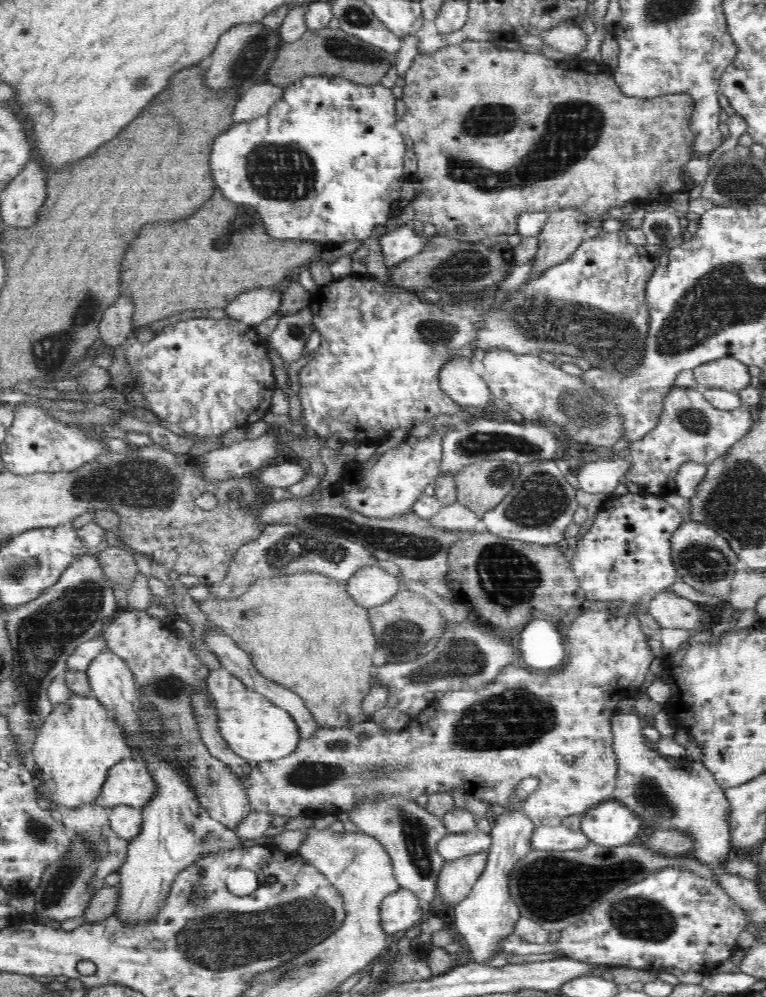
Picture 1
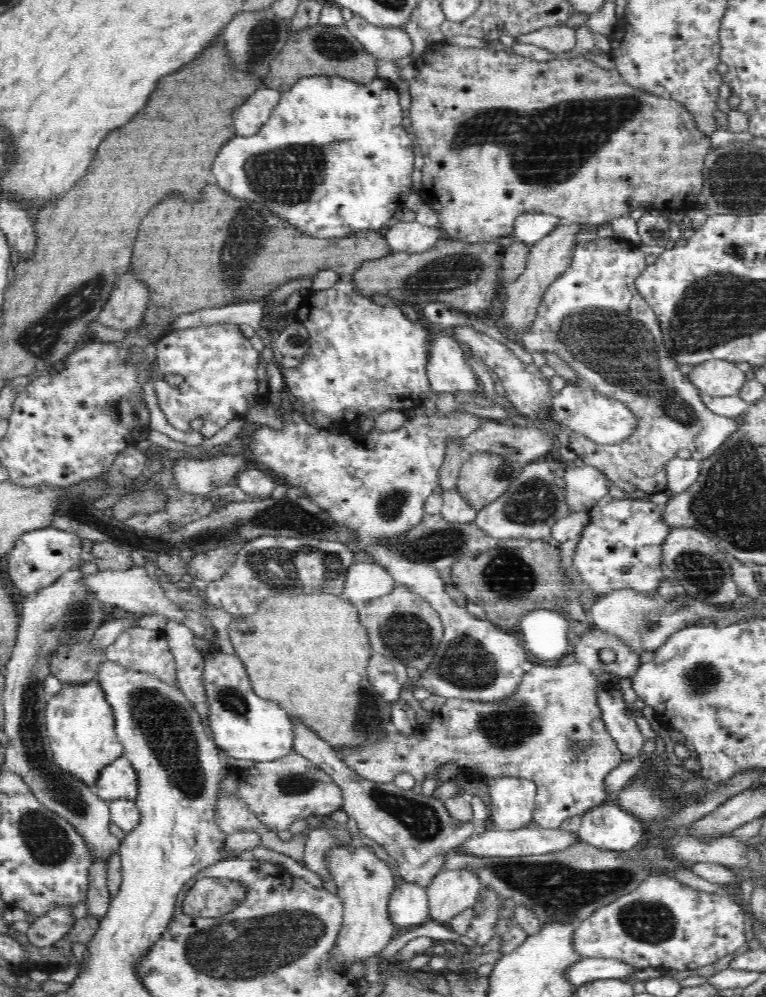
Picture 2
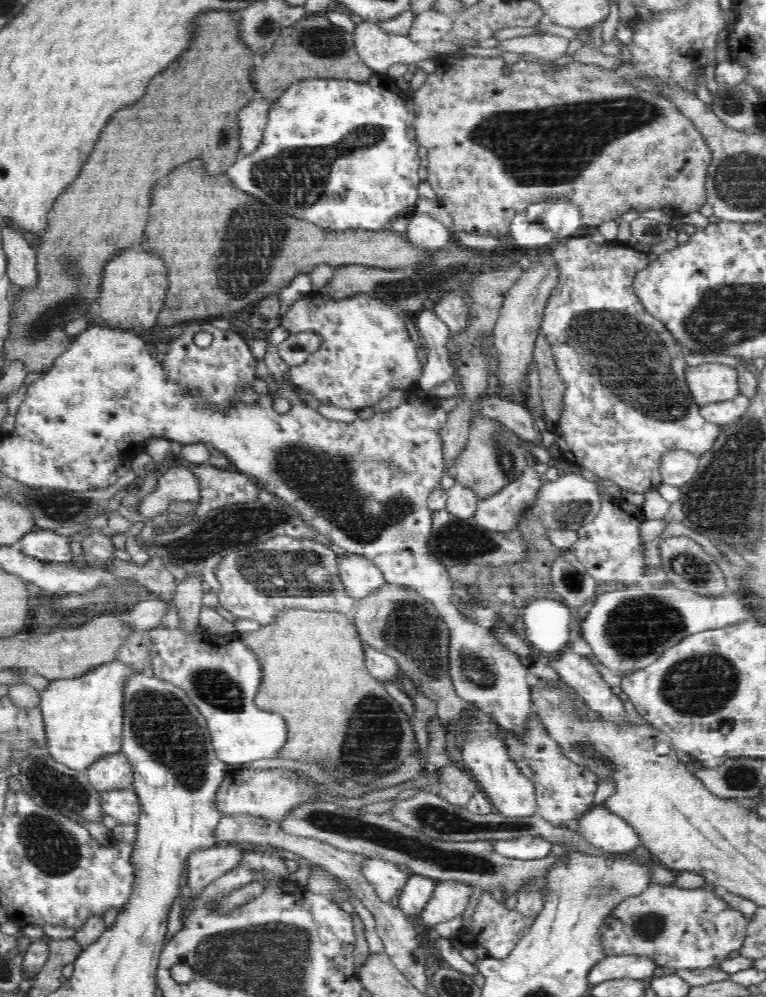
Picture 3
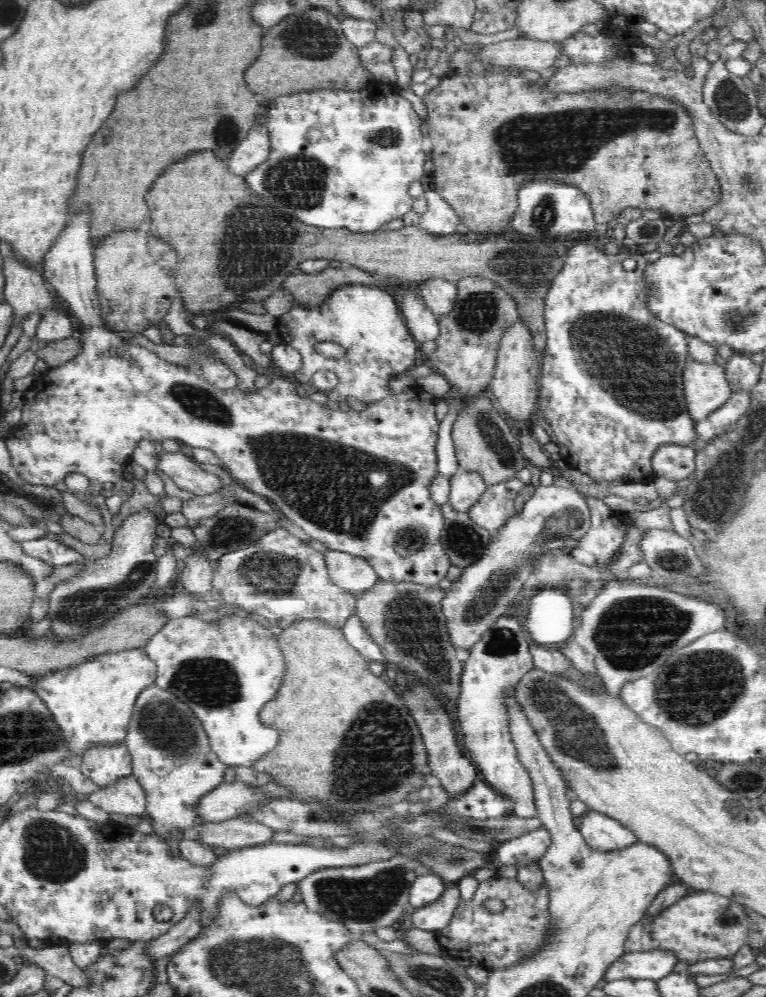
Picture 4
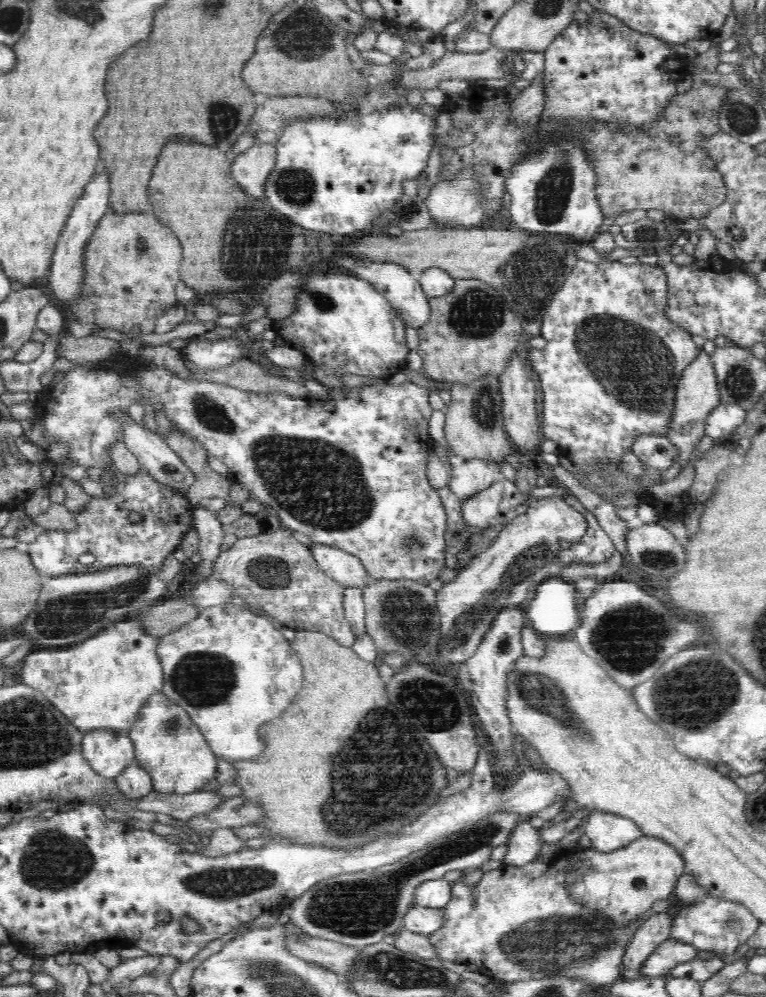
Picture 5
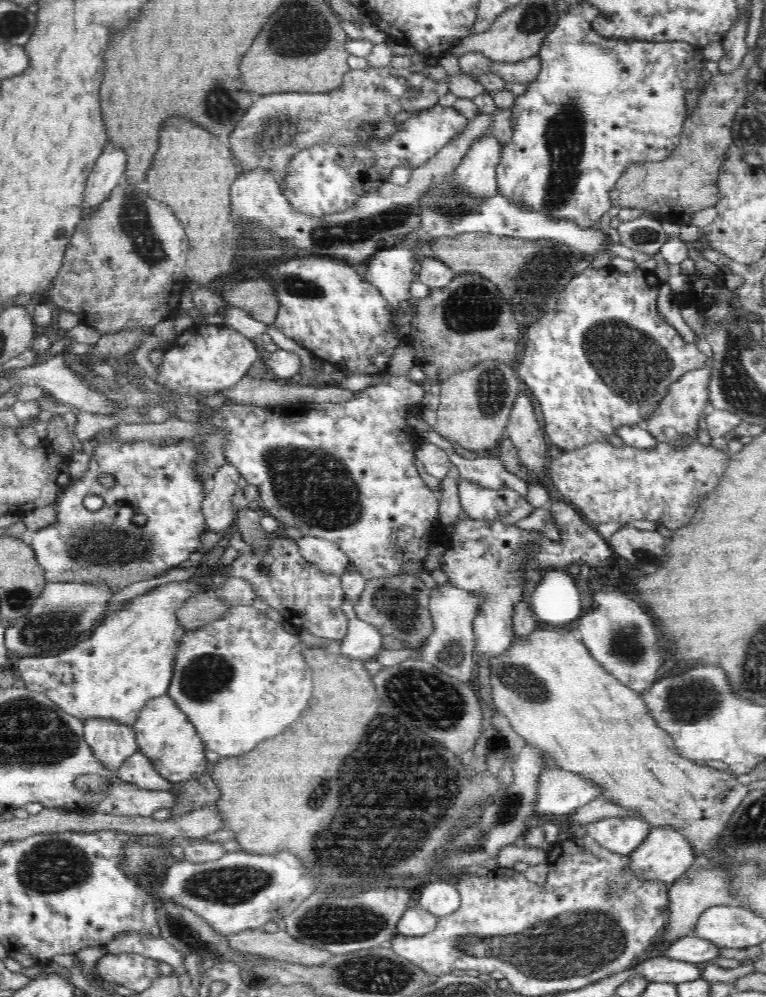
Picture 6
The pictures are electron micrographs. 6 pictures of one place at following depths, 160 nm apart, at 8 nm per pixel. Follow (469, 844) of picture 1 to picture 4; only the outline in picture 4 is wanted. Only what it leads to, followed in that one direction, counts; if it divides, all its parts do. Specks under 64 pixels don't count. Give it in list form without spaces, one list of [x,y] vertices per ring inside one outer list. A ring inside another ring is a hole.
[[[540,826],[523,836],[504,841],[494,854],[501,866],[517,862],[522,862],[526,866],[544,856],[551,843],[552,836],[548,829]]]

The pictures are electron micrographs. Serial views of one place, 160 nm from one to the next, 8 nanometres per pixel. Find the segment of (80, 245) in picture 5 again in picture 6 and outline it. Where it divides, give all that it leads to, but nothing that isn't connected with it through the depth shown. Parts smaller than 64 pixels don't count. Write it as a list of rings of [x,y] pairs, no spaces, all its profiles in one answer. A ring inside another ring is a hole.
[[[108,144],[102,150],[102,156],[96,160],[94,170],[88,178],[86,184],[86,194],[84,194],[84,214],[90,214],[98,204],[102,204],[104,198],[108,198],[108,194],[122,184],[122,176],[126,170],[126,154]]]

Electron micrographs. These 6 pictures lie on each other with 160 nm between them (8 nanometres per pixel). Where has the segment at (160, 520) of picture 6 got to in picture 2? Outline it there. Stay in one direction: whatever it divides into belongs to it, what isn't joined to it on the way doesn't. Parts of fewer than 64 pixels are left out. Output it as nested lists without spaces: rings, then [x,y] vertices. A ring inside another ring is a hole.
[[[50,526],[28,531],[19,536],[8,556],[8,576],[12,584],[20,592],[28,592],[28,594],[20,594],[19,600],[26,599],[30,592],[34,594],[51,585],[67,571],[77,567],[80,560],[86,557],[82,552],[81,540],[82,538],[71,532]]]

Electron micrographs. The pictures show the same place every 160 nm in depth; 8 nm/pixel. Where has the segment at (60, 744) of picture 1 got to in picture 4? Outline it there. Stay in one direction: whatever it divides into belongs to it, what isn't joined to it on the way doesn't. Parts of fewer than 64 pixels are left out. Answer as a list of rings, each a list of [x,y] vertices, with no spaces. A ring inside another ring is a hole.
[[[133,648],[96,655],[76,666],[50,671],[44,676],[38,676],[32,688],[46,703],[54,722],[58,723],[62,735],[66,737],[70,758],[76,758],[79,762],[81,754],[90,747],[124,743],[136,700],[150,684],[155,684],[156,674],[157,668],[144,648]]]

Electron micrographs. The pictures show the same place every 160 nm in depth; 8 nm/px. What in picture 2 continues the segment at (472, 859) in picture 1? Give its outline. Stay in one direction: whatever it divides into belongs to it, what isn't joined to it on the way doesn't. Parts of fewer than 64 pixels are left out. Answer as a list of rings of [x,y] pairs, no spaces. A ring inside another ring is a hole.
[[[441,870],[427,886],[429,920],[447,922],[477,902],[479,878],[469,870]]]

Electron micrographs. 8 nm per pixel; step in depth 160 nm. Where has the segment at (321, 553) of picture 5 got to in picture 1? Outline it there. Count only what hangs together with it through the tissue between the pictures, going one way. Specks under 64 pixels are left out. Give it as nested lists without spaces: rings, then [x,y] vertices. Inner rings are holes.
[[[366,565],[346,582],[347,593],[366,609],[387,603],[402,586],[392,574],[376,565]]]

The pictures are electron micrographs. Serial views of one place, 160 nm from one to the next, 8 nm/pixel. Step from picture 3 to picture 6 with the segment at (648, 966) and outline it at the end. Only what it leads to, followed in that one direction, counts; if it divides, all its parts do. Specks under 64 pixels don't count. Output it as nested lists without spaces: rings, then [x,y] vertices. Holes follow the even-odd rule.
[[[696,935],[682,936],[674,940],[661,954],[662,957],[687,963],[705,964],[720,956],[720,946]]]

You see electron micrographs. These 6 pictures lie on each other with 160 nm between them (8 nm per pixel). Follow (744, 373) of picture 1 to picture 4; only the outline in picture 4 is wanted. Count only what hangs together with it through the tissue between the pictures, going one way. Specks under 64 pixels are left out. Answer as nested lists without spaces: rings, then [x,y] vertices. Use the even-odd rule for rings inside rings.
[[[687,361],[683,371],[683,393],[690,418],[696,423],[704,420],[732,394],[724,366]]]

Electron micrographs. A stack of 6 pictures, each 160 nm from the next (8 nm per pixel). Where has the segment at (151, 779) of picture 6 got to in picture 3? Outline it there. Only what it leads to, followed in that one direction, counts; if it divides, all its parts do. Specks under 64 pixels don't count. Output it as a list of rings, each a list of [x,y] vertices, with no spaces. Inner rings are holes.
[[[110,790],[100,793],[100,807],[120,824],[137,824],[142,808],[134,790]]]

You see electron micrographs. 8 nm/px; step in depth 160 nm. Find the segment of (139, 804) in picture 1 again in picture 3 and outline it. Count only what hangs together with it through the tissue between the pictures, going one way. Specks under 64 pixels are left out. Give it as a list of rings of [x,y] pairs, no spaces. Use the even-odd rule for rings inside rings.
[[[122,752],[103,756],[85,771],[90,785],[99,793],[133,789],[134,769]]]

